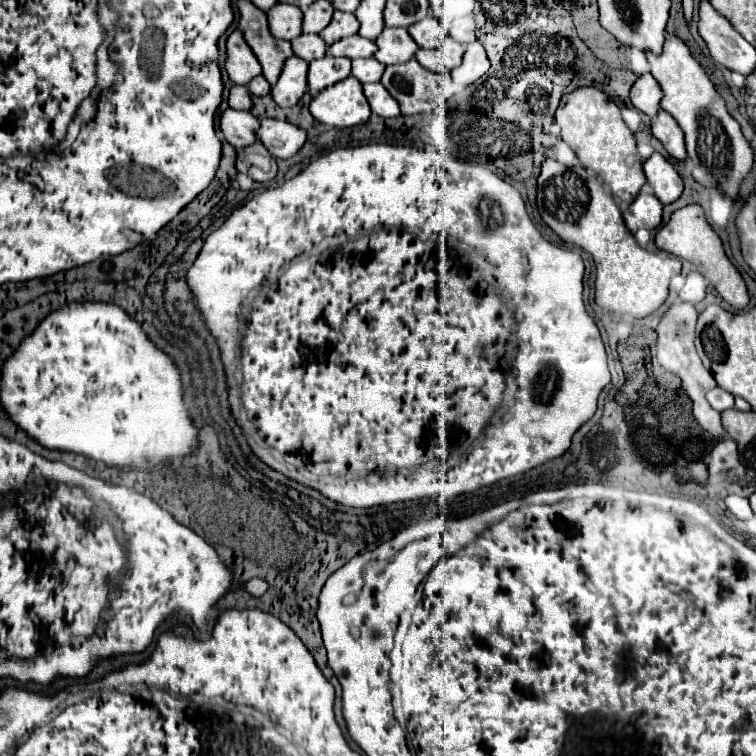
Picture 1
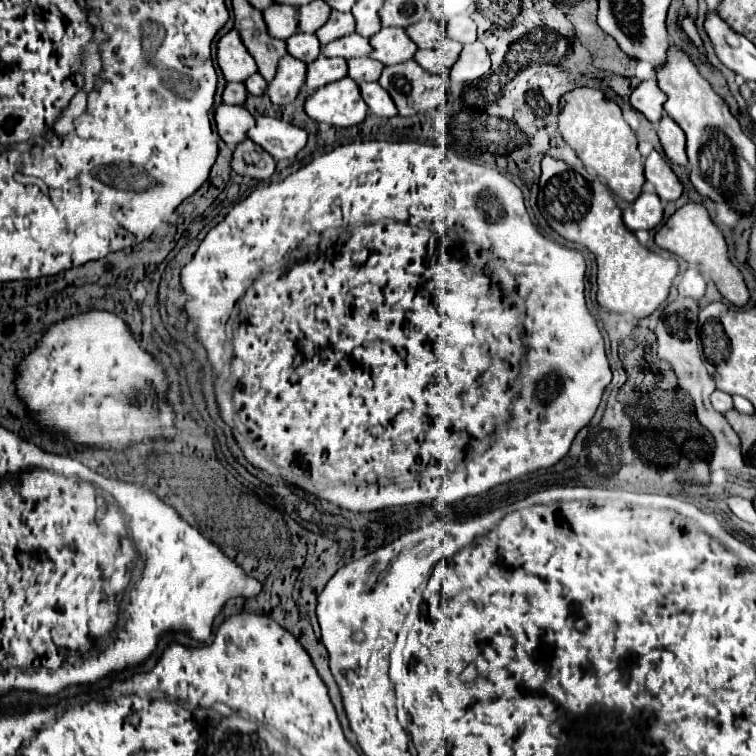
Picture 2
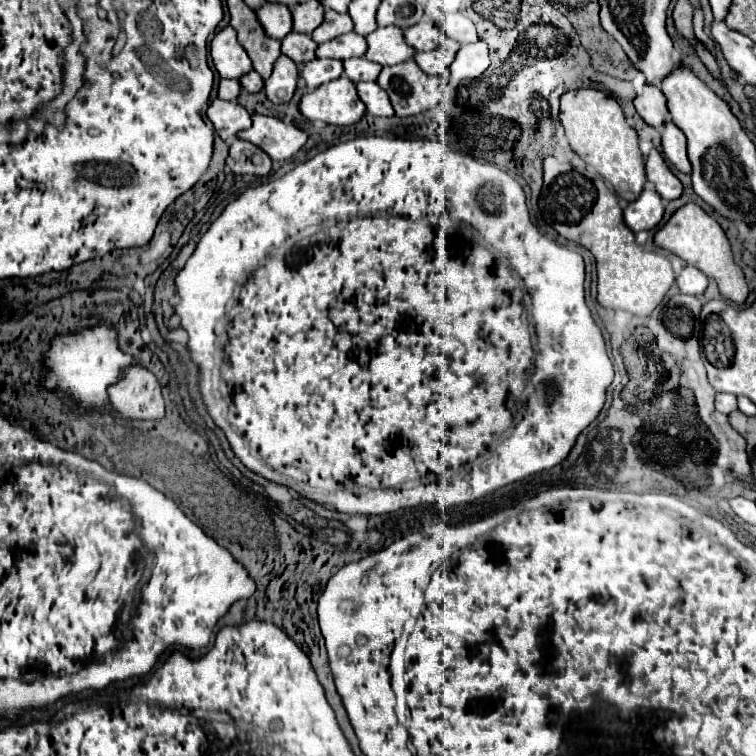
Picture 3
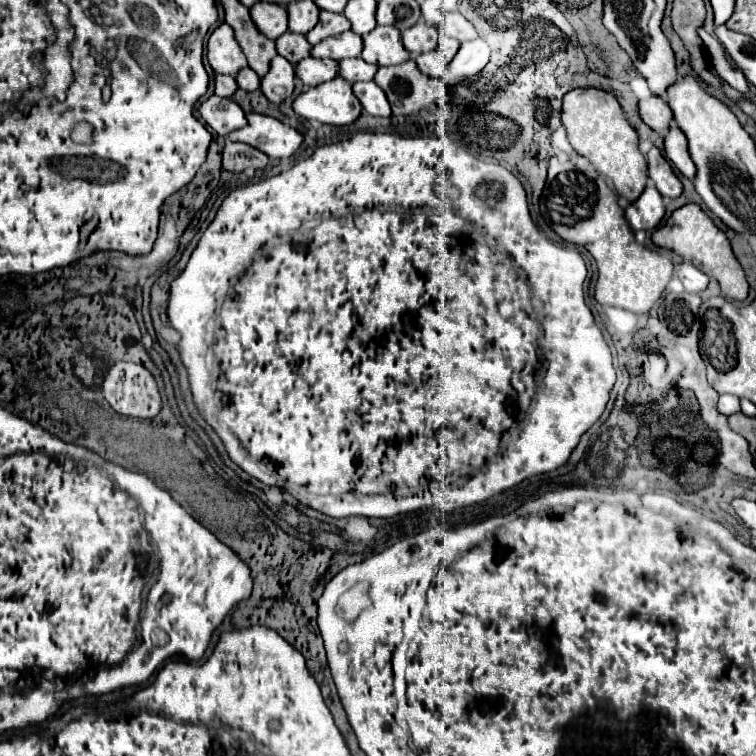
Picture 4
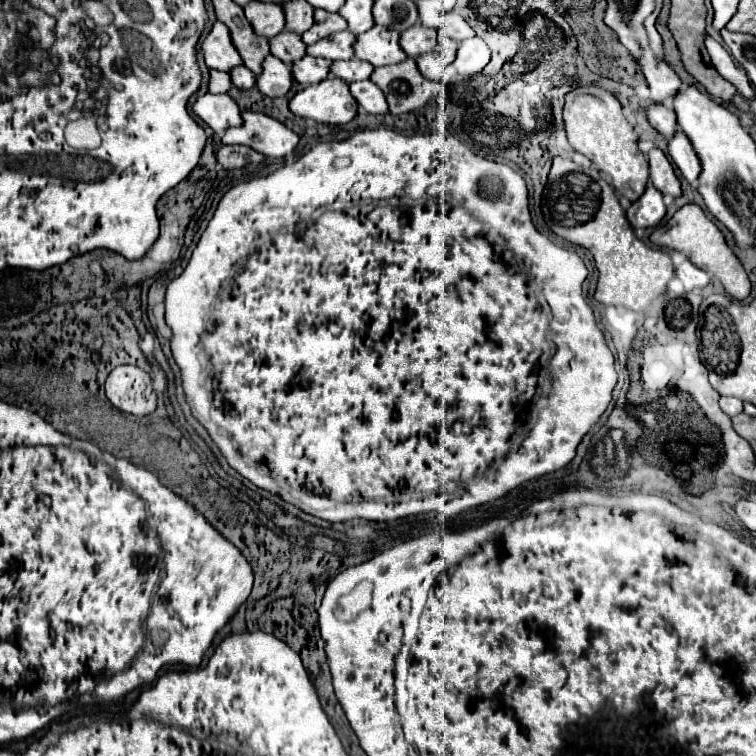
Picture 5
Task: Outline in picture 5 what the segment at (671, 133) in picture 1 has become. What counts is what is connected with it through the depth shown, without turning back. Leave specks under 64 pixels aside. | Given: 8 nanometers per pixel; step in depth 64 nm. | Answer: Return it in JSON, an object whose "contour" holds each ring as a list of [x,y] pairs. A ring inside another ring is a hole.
{"contour":[[[678,130],[676,136],[670,140],[668,152],[670,152],[674,164],[678,166],[678,170],[682,172],[682,176],[684,176],[690,184],[696,182],[698,176],[700,176],[700,172],[702,172],[702,164],[700,164],[698,154],[696,154],[694,148],[692,148],[692,142],[688,140],[688,136],[686,136],[682,130]]]}

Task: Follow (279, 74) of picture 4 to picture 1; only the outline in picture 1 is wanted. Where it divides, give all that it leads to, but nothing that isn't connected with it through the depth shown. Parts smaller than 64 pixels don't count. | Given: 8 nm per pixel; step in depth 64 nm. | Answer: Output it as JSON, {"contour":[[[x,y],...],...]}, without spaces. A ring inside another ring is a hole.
{"contour":[[[292,56],[286,60],[278,82],[272,86],[270,94],[278,106],[294,106],[306,92],[306,72],[308,62]]]}

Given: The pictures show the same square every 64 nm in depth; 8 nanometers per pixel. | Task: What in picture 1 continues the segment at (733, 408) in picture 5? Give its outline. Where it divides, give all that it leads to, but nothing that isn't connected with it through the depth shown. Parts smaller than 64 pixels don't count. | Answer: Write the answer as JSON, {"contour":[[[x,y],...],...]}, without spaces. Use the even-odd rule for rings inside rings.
{"contour":[[[714,388],[712,392],[708,392],[706,398],[708,398],[710,406],[714,410],[718,410],[718,412],[724,412],[728,408],[734,408],[734,396],[728,394],[728,392],[724,392],[722,388]]]}

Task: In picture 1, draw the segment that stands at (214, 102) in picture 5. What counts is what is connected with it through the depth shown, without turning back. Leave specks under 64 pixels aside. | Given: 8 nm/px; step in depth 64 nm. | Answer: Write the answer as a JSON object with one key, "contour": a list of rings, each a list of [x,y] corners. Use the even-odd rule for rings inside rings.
{"contour":[[[226,108],[220,114],[220,132],[222,136],[236,148],[244,148],[256,142],[256,128],[260,126],[258,118],[244,110]]]}

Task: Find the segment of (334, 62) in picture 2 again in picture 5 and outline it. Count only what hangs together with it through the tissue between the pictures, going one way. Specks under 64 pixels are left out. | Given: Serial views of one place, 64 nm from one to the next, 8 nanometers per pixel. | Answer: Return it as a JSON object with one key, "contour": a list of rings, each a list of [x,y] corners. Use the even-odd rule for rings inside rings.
{"contour":[[[302,56],[300,60],[296,60],[292,64],[292,76],[296,82],[300,82],[302,86],[308,86],[308,84],[316,84],[316,82],[322,82],[328,72],[330,72],[330,64],[328,60],[324,58],[312,58],[312,56]]]}

